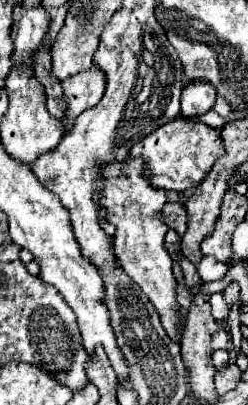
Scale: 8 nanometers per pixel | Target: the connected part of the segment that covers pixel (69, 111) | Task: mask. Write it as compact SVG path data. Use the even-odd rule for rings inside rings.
M93 66L87 72L79 72L63 80L61 86L63 86L63 96L67 100L63 126L65 126L65 132L71 132L79 114L93 108L101 100L105 92L105 80L103 80L101 70Z

